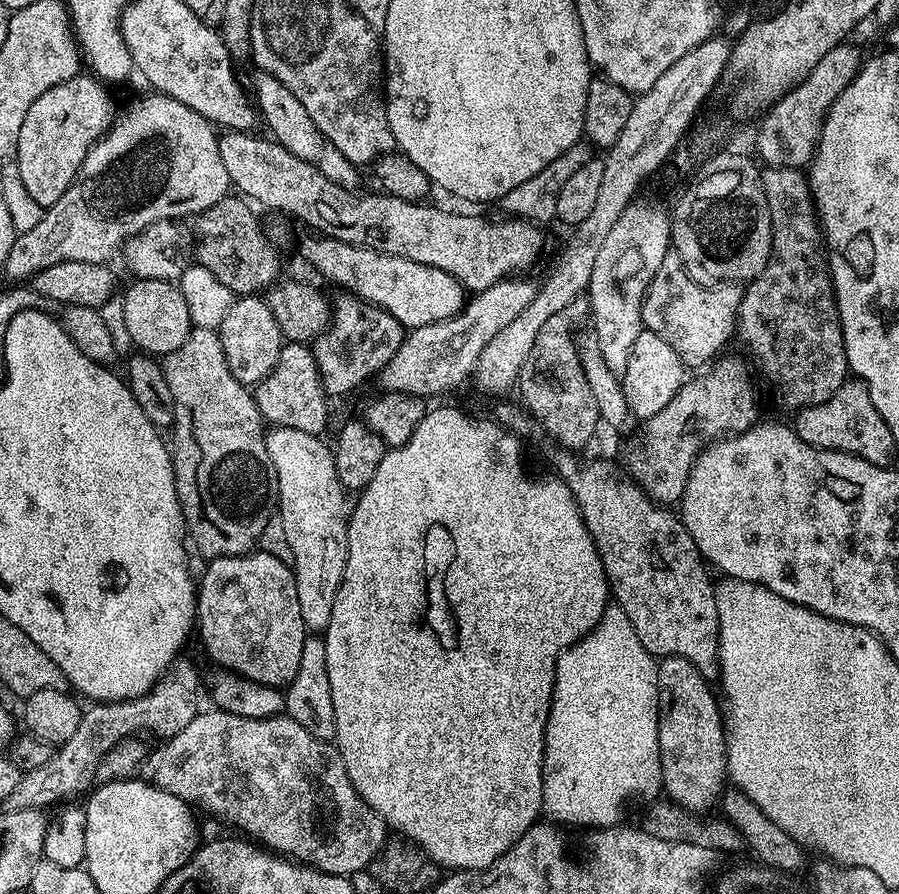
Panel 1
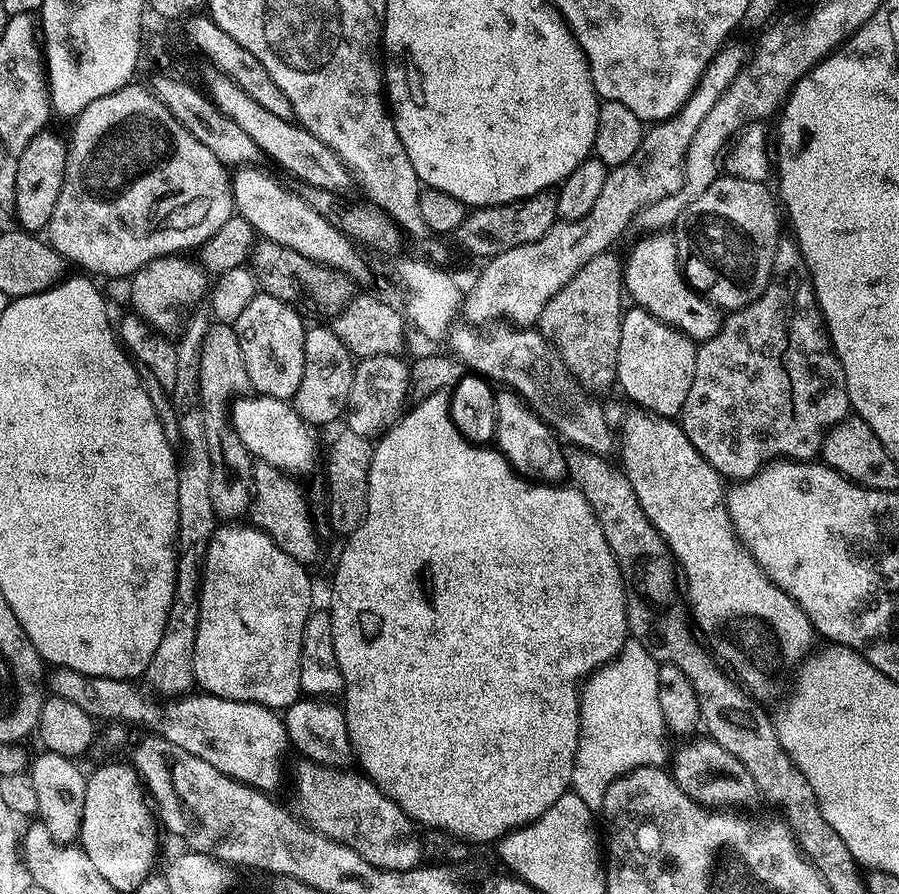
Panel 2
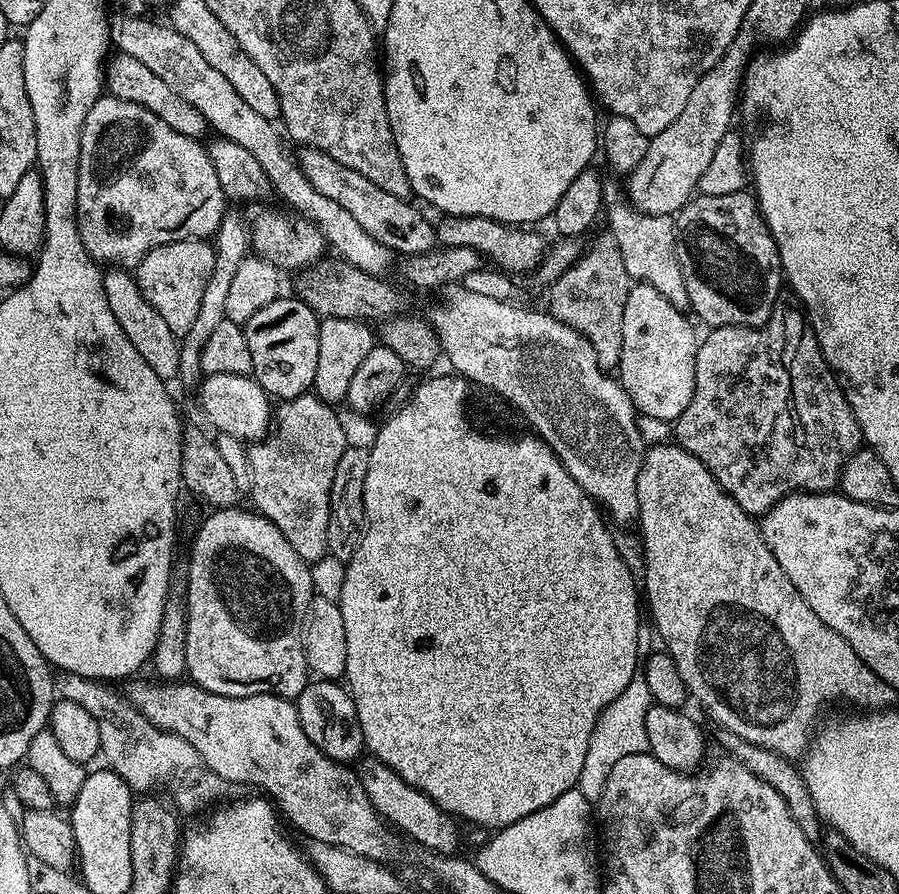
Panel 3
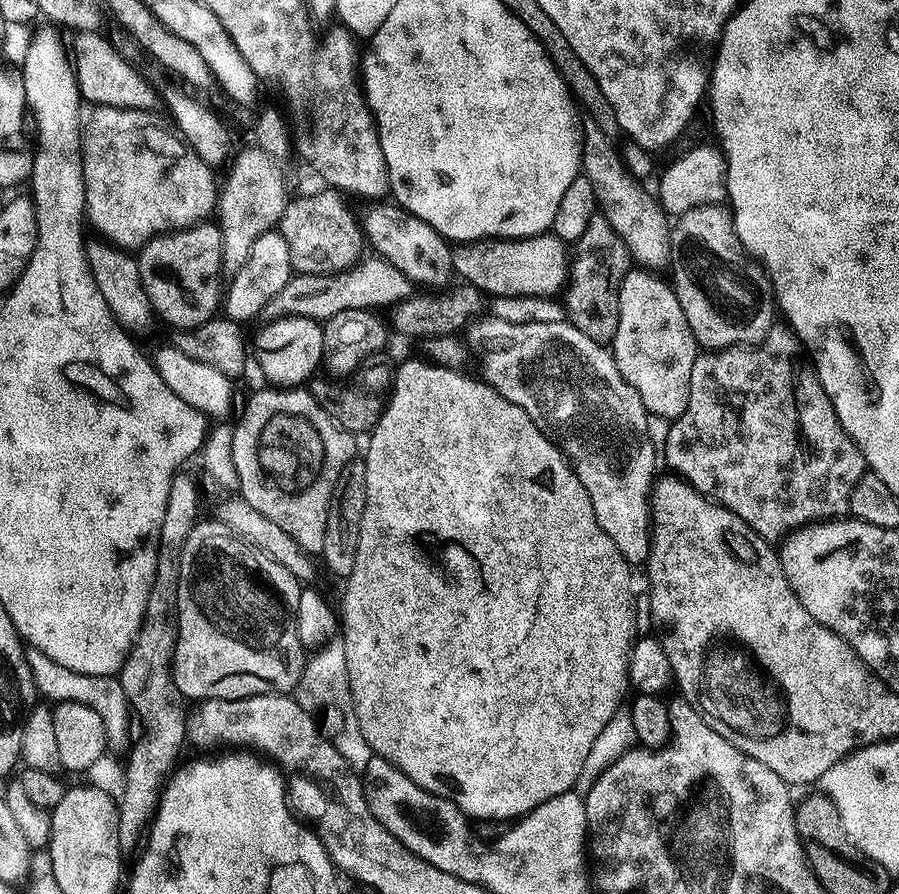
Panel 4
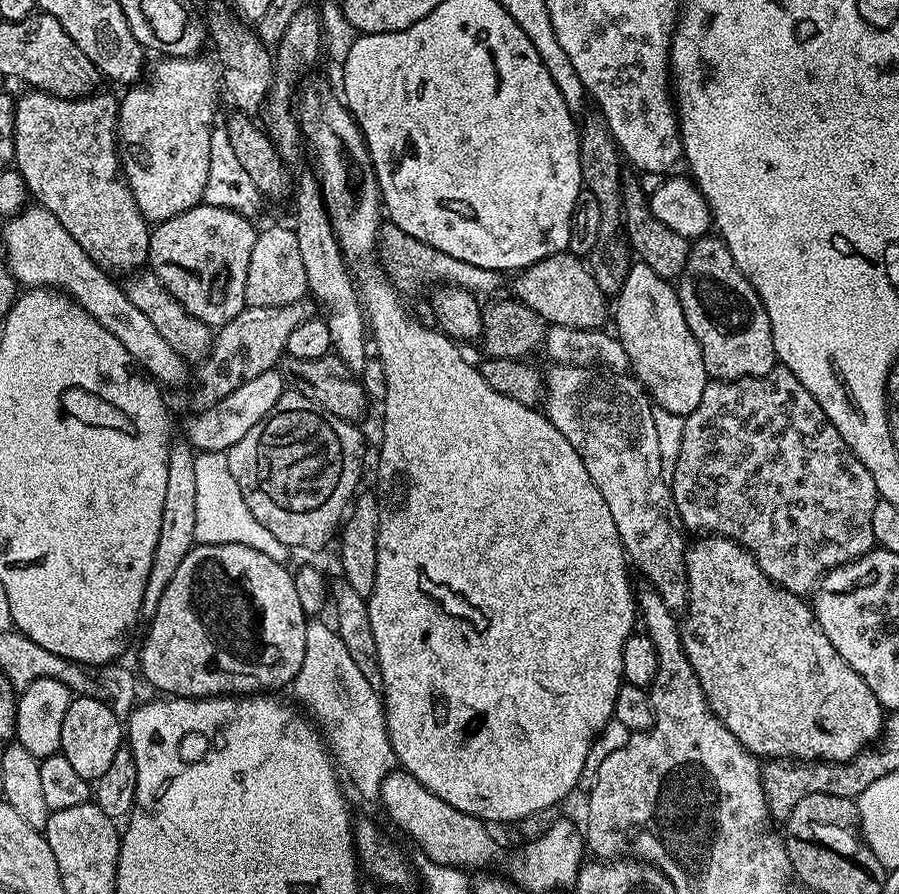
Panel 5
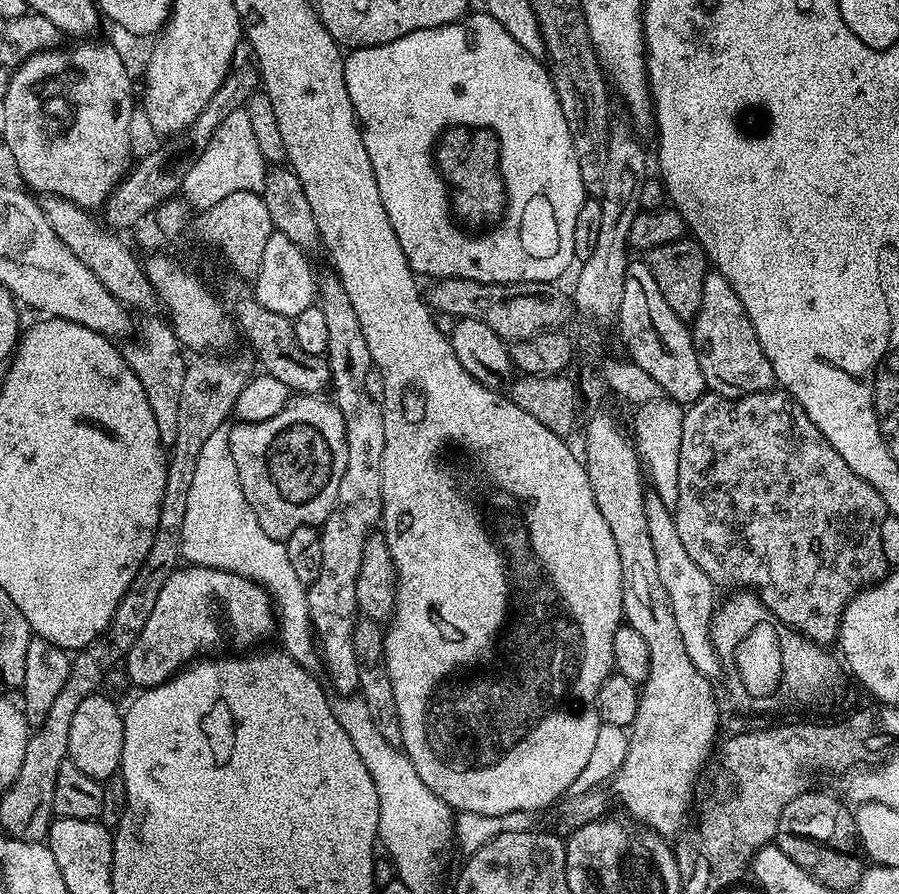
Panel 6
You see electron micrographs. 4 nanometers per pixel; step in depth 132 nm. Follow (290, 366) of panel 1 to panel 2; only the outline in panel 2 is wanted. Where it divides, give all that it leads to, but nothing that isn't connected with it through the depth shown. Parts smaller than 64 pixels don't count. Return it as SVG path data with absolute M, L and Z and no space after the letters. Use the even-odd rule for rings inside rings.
M309 327L303 340L302 382L292 399L298 415L314 428L332 423L339 415L341 417L347 407L354 368L352 354L331 327Z

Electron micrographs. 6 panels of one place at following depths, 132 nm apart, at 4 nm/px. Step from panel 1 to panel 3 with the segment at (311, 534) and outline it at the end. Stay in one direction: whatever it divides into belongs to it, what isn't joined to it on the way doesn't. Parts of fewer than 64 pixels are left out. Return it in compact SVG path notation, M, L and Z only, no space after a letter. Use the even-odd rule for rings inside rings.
M208 374L201 379L198 385L200 391L200 408L208 415L207 422L221 437L233 436L236 440L255 442L263 440L269 435L274 424L274 404L267 392L251 375L239 376L238 374Z

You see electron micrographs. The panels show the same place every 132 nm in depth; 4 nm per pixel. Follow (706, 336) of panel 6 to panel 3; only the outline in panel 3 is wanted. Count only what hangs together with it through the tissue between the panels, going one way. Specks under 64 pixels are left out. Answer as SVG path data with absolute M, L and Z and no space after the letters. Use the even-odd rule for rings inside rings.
M745 190L734 194L697 195L675 217L676 257L686 278L688 308L696 311L695 319L708 324L709 329L726 326L761 328L778 307L776 299L782 288L780 251L766 226L755 195Z

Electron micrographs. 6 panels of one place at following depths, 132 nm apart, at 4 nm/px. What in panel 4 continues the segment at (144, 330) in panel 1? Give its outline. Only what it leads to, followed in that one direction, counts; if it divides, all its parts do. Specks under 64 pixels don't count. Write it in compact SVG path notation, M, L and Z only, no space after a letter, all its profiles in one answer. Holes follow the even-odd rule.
M201 222L179 232L156 236L139 249L138 259L142 286L150 298L153 313L173 324L173 329L197 328L221 311L222 293L226 288L224 242L215 223Z

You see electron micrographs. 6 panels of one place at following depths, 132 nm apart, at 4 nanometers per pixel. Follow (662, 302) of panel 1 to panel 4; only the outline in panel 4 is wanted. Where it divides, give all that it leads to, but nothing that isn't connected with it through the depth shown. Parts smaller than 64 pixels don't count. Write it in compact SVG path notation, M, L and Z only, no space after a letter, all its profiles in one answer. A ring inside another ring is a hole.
M584 116L580 128L584 132L580 166L590 186L594 186L599 211L626 242L629 255L641 269L667 269L674 256L668 213L661 208L659 199L649 189L641 187L629 174L621 153L615 148L617 145L610 138L606 138L606 134L602 134L602 126L596 125L594 118Z

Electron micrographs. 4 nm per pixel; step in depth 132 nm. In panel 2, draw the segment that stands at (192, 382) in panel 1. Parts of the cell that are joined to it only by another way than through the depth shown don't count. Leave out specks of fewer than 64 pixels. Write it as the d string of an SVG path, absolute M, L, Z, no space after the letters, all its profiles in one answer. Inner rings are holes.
M213 323L200 350L200 405L204 411L204 433L212 463L210 502L214 502L216 515L224 522L239 521L236 520L239 516L247 517L252 506L254 457L238 438L230 419L230 401L239 397L247 384L246 362L242 358L242 346L238 346L235 327Z

